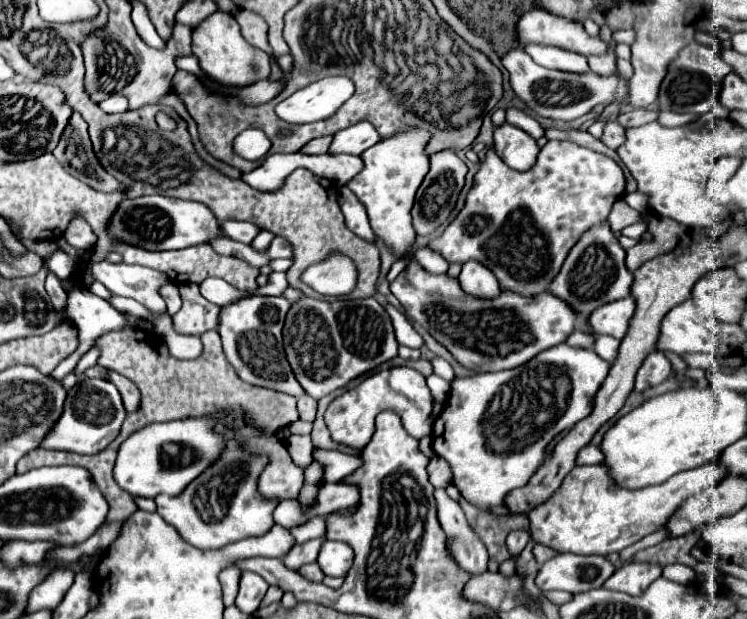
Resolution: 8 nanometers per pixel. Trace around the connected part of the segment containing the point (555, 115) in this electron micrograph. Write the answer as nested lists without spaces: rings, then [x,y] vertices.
[[[522,48],[510,50],[502,58],[502,64],[510,72],[510,84],[516,96],[544,118],[568,122],[568,120],[576,120],[588,114],[598,104],[608,106],[608,104],[628,102],[628,78],[622,78],[620,74],[600,76],[596,72],[572,74],[572,72],[562,72],[562,70],[548,70],[536,64]]]

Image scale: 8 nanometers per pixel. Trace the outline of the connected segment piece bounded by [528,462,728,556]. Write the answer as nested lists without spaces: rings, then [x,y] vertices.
[[[712,462],[680,472],[658,486],[626,490],[610,478],[606,464],[576,466],[572,474],[564,478],[558,492],[528,514],[530,532],[538,544],[546,544],[558,552],[578,552],[580,556],[606,556],[620,552],[666,526],[668,518],[682,506],[684,500],[700,490],[718,486],[724,476],[728,476],[728,468],[720,462]]]

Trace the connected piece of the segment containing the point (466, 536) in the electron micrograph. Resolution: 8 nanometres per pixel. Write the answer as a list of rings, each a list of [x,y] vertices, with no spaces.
[[[444,488],[434,490],[434,498],[438,506],[438,522],[446,532],[454,560],[470,574],[482,574],[488,564],[488,552],[478,534],[468,526],[460,504],[454,502]]]

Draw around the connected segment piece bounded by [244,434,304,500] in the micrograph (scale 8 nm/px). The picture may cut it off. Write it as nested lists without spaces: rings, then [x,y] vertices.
[[[274,434],[262,438],[248,438],[244,446],[252,454],[268,454],[270,462],[260,474],[258,490],[276,500],[296,498],[304,486],[304,470],[294,466],[286,444],[282,444]]]

